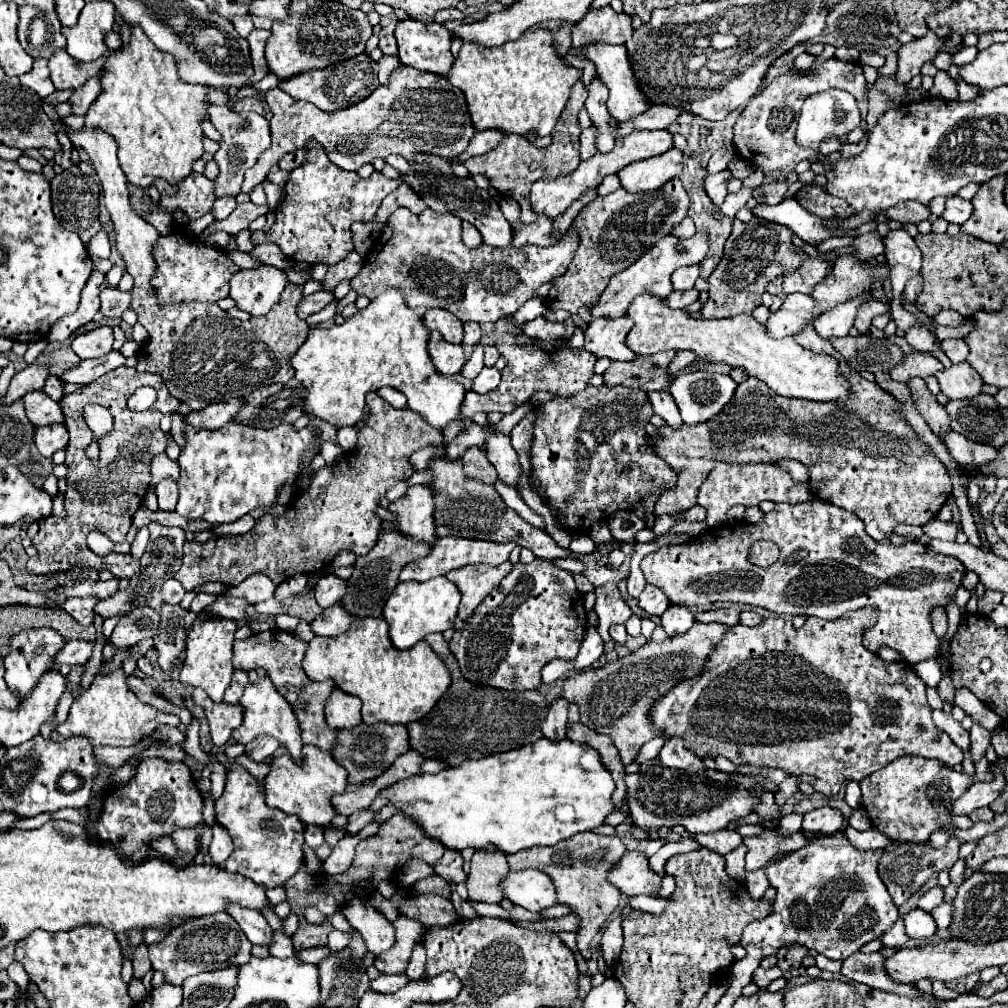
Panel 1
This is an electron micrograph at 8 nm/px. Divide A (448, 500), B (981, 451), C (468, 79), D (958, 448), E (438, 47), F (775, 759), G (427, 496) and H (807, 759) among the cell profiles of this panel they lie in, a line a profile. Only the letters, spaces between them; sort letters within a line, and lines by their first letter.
A
B D
C
E
F H
G

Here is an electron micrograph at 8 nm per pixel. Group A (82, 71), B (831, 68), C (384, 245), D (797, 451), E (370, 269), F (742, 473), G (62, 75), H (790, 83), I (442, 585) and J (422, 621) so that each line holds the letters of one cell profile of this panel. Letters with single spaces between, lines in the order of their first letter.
A G
B H
C E
D
F
I J

